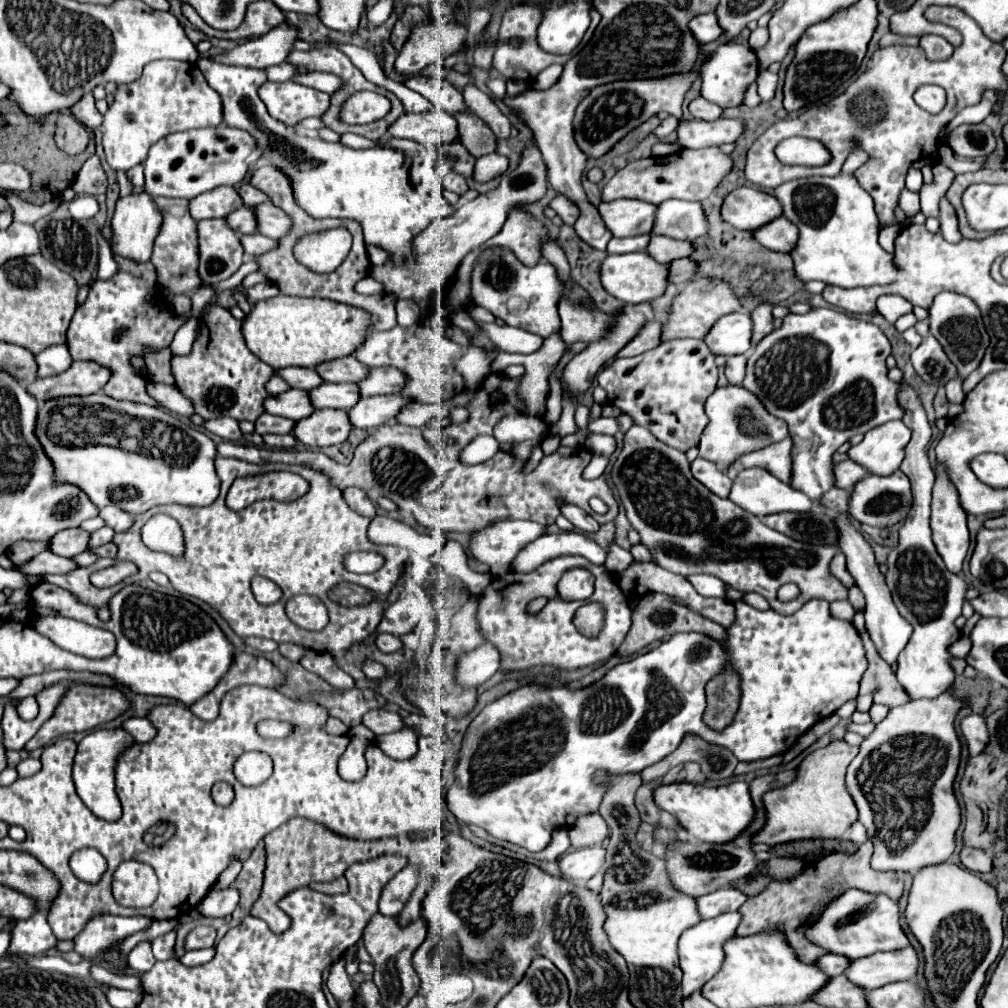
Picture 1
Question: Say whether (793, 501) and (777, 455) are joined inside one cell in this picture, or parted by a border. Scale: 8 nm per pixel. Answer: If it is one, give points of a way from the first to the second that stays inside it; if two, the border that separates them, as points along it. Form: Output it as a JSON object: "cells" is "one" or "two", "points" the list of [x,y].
{"cells":"two","points":[[740,468],[763,468],[765,471],[773,474],[778,480],[791,485]]}

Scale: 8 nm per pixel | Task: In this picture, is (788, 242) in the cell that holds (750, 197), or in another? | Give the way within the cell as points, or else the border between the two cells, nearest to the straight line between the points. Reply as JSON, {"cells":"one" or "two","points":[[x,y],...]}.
{"cells":"two","points":[[753,233],[756,230],[758,230],[758,228],[763,228],[772,220],[780,218],[780,216],[783,215]]}

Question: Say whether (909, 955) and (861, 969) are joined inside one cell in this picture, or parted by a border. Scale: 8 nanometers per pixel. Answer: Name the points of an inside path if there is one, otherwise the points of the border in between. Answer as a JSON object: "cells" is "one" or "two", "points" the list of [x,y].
{"cells":"one","points":[[886,969]]}

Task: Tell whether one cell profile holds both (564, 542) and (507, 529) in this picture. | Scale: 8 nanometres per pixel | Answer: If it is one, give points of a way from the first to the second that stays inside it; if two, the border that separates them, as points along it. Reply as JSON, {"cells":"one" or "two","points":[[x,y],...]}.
{"cells":"two","points":[[511,571],[512,562],[516,559],[516,556],[524,548],[527,548],[528,544],[546,534]]}

